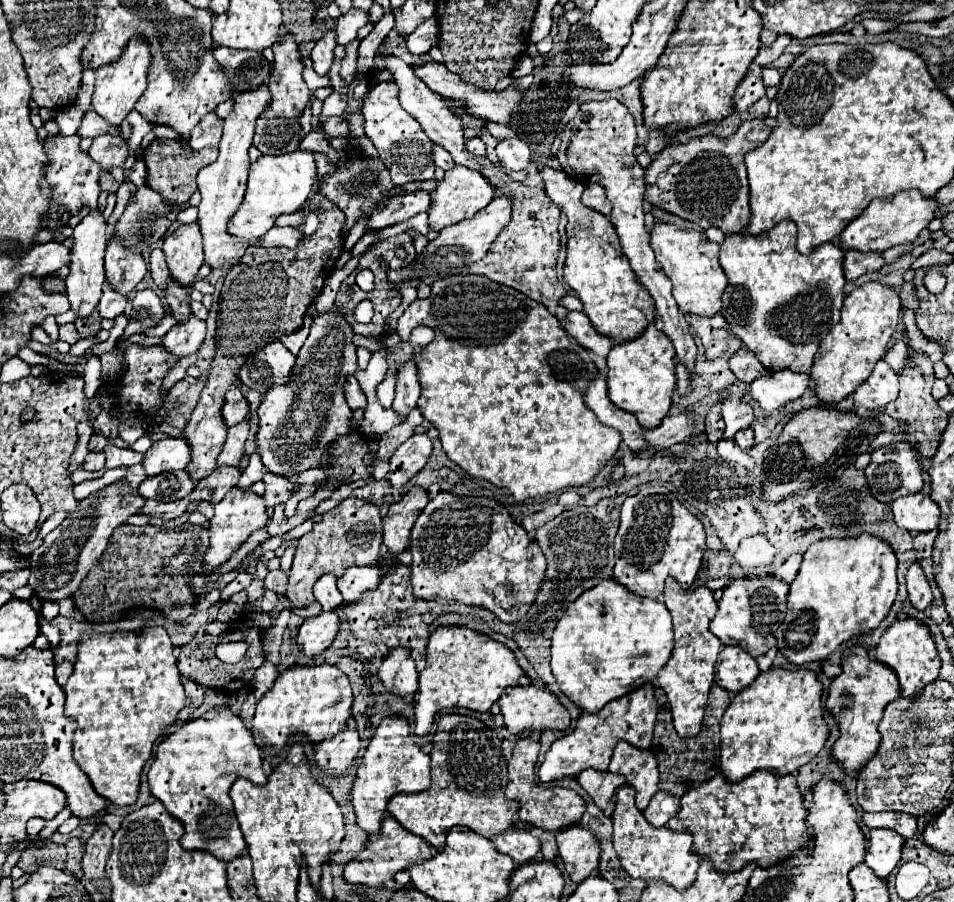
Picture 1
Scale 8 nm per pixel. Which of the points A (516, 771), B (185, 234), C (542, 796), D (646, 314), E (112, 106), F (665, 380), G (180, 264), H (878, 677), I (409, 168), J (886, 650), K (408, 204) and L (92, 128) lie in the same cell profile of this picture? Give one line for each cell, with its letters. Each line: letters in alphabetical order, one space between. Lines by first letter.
A C
B G
D
E
F
H
I
J
K
L

